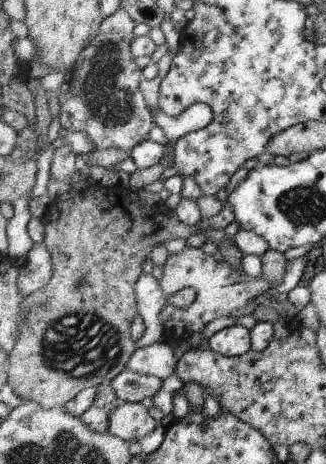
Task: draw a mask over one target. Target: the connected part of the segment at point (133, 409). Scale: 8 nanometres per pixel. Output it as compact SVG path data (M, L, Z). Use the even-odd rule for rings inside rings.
M126 401L118 406L110 418L110 432L128 441L137 441L153 434L159 422L143 402Z

